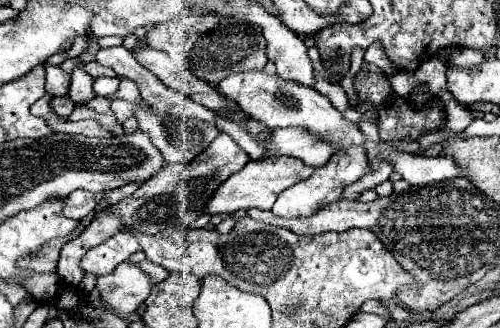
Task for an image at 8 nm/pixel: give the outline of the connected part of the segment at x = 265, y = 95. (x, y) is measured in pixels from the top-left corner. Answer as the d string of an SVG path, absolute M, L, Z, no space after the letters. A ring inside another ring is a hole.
M244 71L236 75L228 75L228 79L222 79L218 83L218 91L234 99L248 117L266 123L268 127L308 127L310 133L324 137L328 143L332 143L336 149L348 149L352 145L364 145L364 135L356 127L356 123L348 121L330 101L328 97L320 95L312 87L304 87L300 83L288 83L286 79L280 79L280 75L266 75L264 71Z

